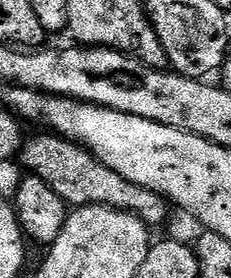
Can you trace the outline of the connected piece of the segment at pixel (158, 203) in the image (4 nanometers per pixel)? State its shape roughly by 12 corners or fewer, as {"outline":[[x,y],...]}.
{"outline":[[56,134],[19,161],[67,206],[98,204],[156,226],[170,205]]}

